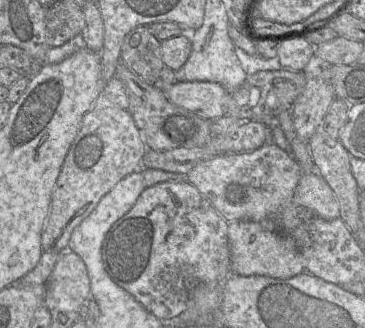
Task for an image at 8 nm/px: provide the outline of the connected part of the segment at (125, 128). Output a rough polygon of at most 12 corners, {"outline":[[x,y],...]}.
{"outline":[[112,77],[84,115],[55,183],[43,251],[73,230],[147,146]]}

